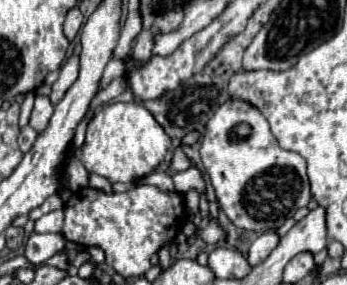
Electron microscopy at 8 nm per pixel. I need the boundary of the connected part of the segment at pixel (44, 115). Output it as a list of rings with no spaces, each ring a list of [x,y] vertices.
[[[37,96],[35,98],[35,106],[33,106],[33,112],[31,112],[31,120],[29,120],[29,126],[35,128],[37,132],[45,130],[47,128],[47,122],[53,114],[53,104],[49,102],[47,96]]]

